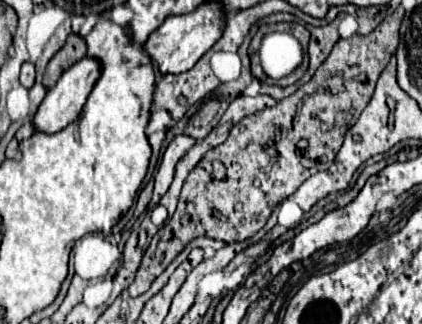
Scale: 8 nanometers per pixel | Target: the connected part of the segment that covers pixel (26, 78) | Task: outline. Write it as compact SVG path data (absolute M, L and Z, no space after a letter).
M28 61L22 65L22 73L20 73L20 83L30 89L34 85L34 77L36 77L36 71L34 71L34 65Z

